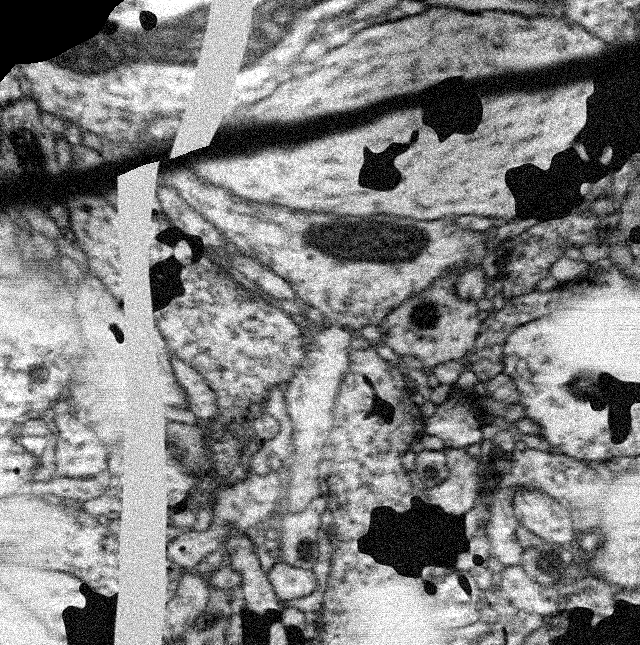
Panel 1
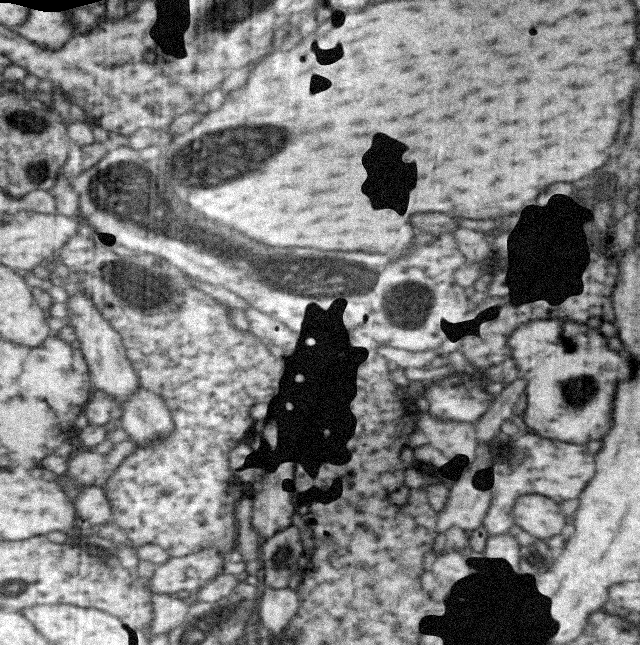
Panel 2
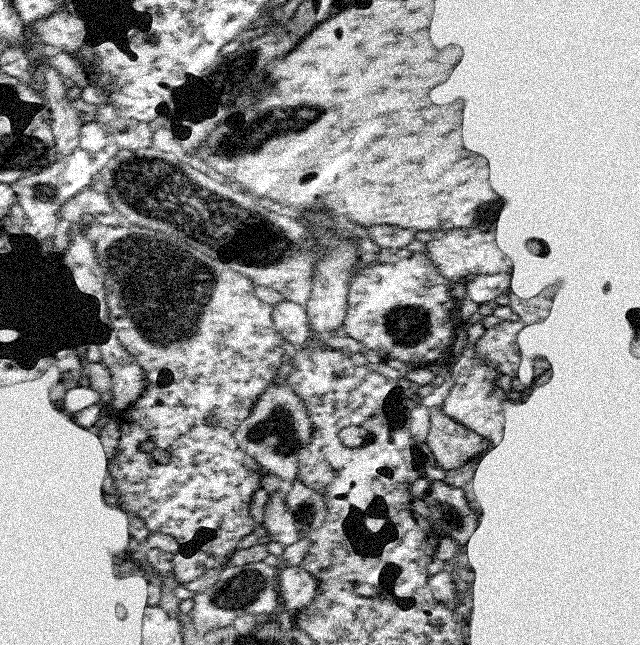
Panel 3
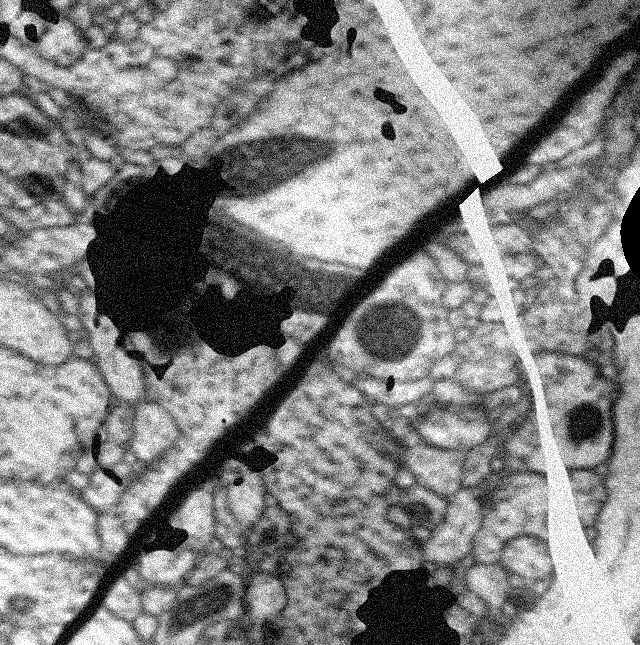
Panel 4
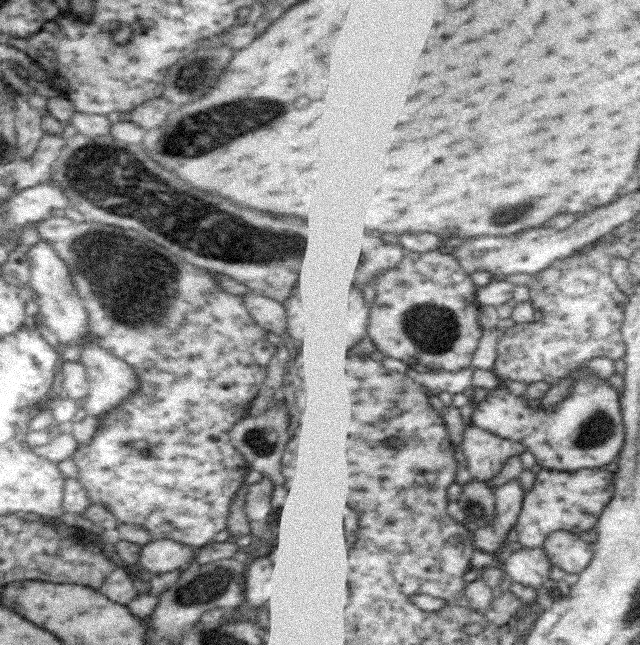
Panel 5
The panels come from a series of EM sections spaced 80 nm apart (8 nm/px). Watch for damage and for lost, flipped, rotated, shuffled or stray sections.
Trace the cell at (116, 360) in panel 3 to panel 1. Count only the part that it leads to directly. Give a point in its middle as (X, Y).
(204, 402)

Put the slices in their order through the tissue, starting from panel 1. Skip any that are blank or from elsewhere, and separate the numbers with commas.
1, 2, 4, 5, 3

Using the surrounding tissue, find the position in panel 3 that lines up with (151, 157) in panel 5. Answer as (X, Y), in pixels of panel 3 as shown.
(189, 163)

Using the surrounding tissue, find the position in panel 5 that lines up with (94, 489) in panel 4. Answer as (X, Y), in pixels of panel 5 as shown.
(51, 446)

